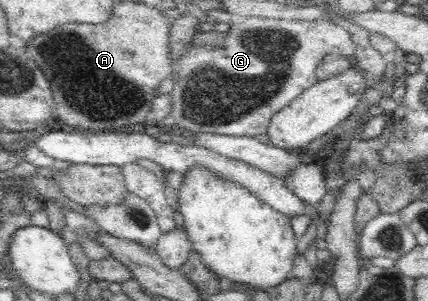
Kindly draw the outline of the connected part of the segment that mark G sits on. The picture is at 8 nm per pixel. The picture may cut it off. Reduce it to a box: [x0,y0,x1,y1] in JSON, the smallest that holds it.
[169,17,355,137]

